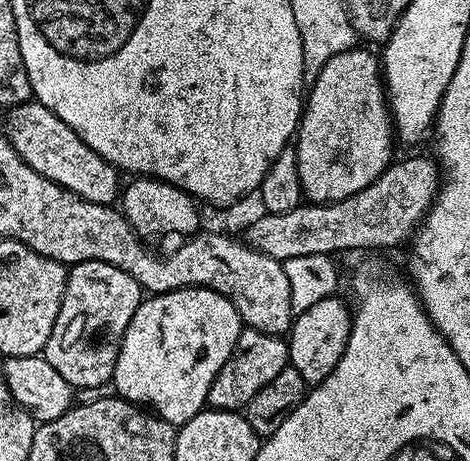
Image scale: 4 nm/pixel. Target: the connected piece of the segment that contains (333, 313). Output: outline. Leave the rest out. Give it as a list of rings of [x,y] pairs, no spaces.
[[[334,295],[315,303],[307,311],[296,314],[293,324],[287,334],[289,342],[289,365],[303,375],[306,386],[317,385],[339,363],[343,351],[347,347],[349,332],[353,326],[350,306],[340,301],[340,296]]]

